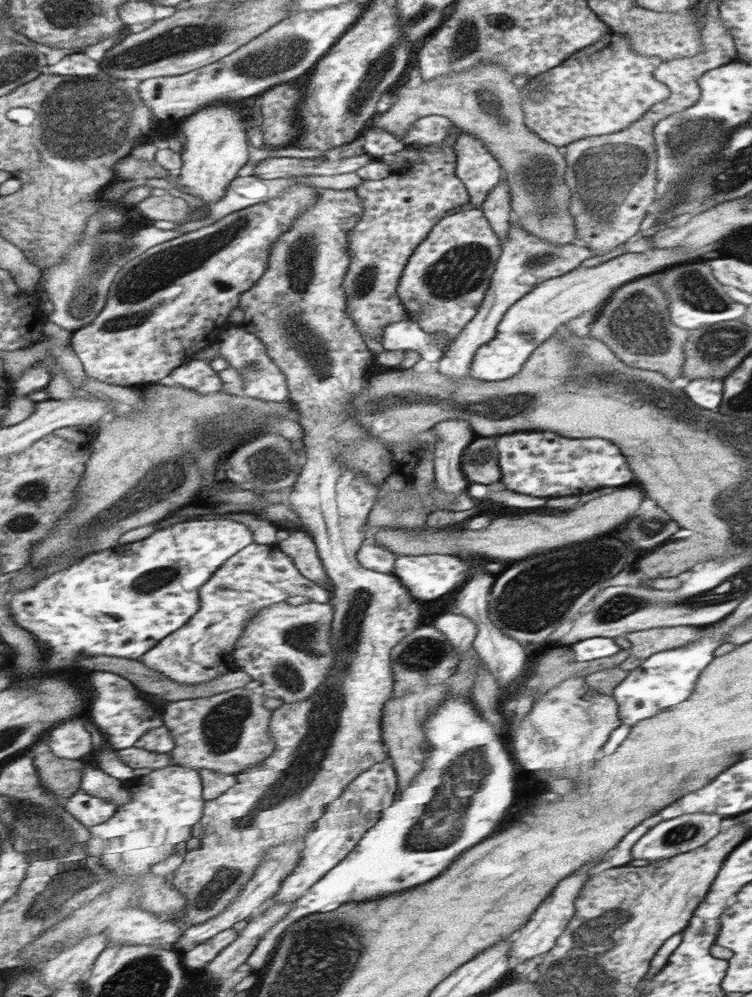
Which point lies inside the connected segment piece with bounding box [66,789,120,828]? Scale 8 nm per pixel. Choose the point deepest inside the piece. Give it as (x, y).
(89, 809)

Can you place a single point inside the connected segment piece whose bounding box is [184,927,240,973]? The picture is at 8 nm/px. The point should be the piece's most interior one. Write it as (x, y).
(196, 960)

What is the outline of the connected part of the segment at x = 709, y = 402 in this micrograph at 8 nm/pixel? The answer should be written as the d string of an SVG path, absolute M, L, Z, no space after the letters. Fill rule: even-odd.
M712 377L697 378L691 380L684 391L698 407L716 412L723 400L723 380Z

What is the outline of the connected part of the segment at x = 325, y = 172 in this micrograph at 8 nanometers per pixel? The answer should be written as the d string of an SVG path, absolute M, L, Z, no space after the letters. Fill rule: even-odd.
M366 154L344 157L339 160L274 157L267 158L254 170L259 177L274 180L277 178L295 178L311 176L334 176L358 172L364 165L376 158Z

